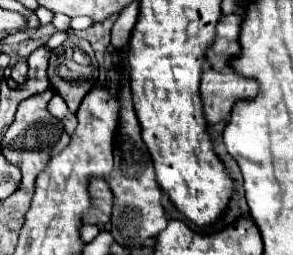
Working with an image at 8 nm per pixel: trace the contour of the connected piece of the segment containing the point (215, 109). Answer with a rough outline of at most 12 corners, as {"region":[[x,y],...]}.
{"region":[[208,68],[200,80],[208,124],[230,118],[258,84],[232,70]]}

